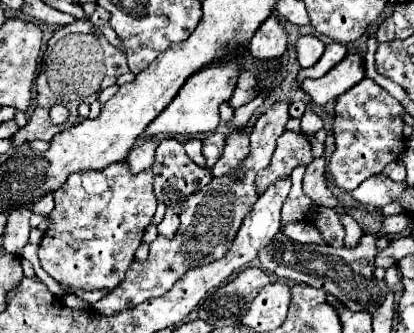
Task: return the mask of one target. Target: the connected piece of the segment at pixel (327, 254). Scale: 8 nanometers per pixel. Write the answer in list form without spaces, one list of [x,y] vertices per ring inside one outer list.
[[[280,230],[272,238],[272,242],[258,254],[258,262],[266,272],[274,272],[276,276],[284,276],[298,284],[308,284],[312,288],[322,288],[324,292],[334,294],[352,312],[372,314],[386,296],[384,280],[376,280],[372,276],[376,240],[380,236],[382,232],[364,234],[364,238],[356,248],[334,248],[334,246],[316,246],[316,244],[296,244],[296,240],[288,240]]]

